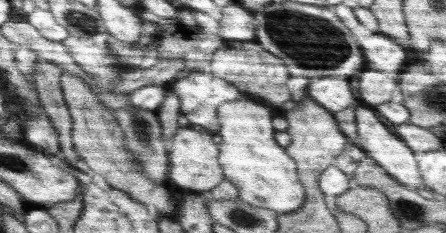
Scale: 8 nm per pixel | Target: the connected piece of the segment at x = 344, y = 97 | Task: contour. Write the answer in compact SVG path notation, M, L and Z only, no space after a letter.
M334 76L312 78L308 86L308 96L316 100L320 106L334 112L348 108L354 102L354 94L350 92L350 86L342 78L334 78Z

